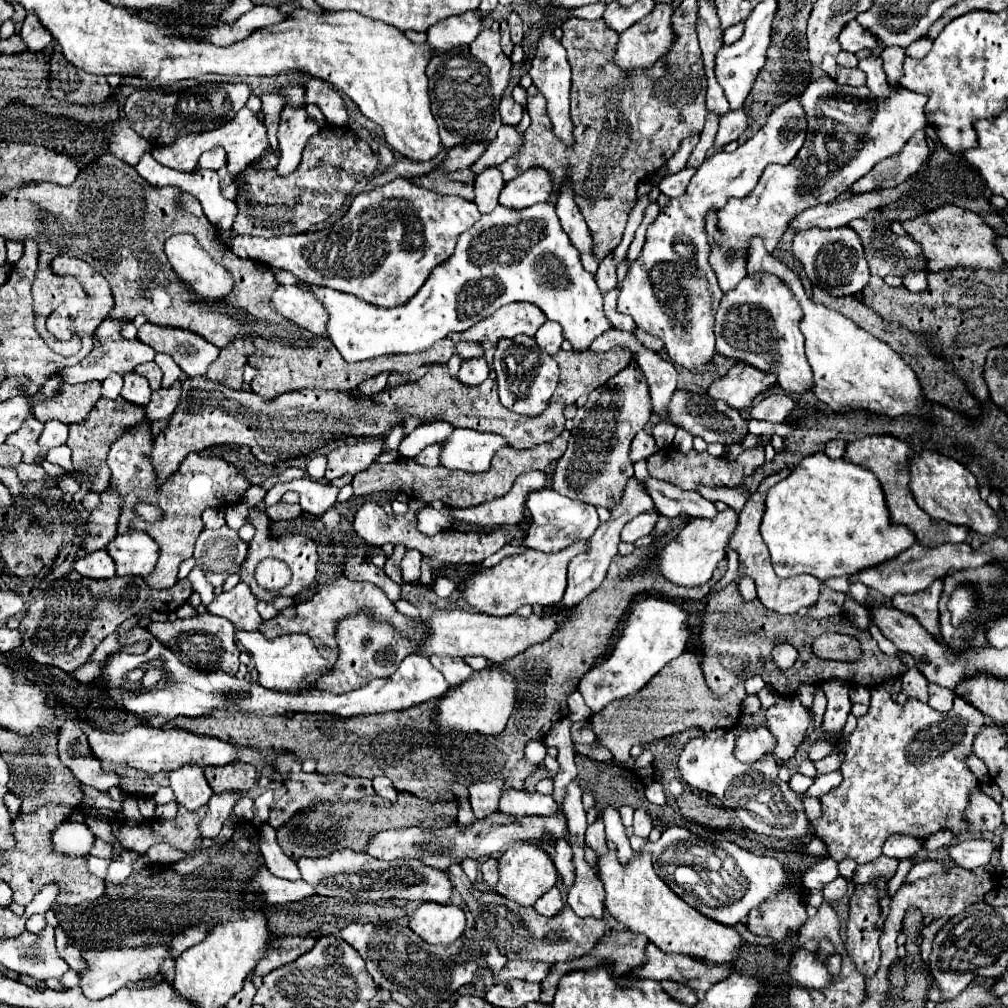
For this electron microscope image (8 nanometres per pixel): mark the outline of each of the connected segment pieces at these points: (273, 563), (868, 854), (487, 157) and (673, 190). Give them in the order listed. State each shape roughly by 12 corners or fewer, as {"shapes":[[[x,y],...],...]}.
{"shapes":[[[276,558],[256,568],[256,582],[280,590],[290,582],[290,570]],[[871,689],[822,796],[834,860],[962,834],[986,716]],[[502,124],[472,166],[474,174],[512,158],[524,144],[516,126]],[[695,168],[678,174],[658,182],[662,194],[678,198],[686,192]]]}

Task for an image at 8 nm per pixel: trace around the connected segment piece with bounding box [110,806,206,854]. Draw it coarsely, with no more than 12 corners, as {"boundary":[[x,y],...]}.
{"boundary":[[178,806],[172,820],[110,824],[118,842],[144,854],[158,842],[196,852],[206,806]]}

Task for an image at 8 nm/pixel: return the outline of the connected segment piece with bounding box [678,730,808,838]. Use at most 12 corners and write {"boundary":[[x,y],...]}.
{"boundary":[[734,730],[690,740],[678,760],[690,786],[776,838],[808,832],[770,752],[744,764]]}

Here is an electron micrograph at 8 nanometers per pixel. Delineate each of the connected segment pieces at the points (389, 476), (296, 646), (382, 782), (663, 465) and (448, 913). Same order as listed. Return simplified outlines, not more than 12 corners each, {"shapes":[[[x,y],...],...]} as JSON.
{"shapes":[[[570,432],[516,450],[470,474],[414,458],[374,462],[352,482],[354,496],[406,492],[448,508],[504,496],[522,472],[548,470]],[[236,630],[264,688],[312,688],[326,662],[304,634]],[[378,776],[372,780],[376,794],[396,800],[396,788],[388,778]],[[762,444],[732,462],[668,446],[648,458],[652,478],[682,490],[732,488],[764,464]],[[424,902],[410,928],[428,944],[454,944],[466,916],[454,904]]]}

